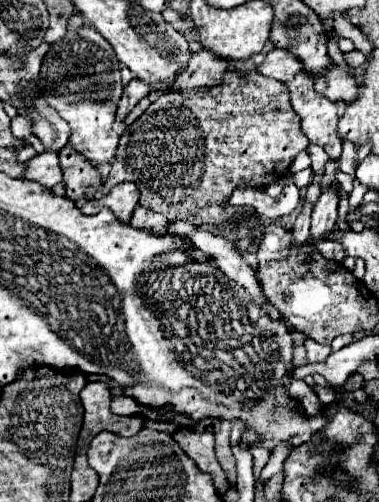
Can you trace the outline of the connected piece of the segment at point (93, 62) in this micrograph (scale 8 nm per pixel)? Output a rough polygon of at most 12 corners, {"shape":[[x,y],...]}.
{"shape":[[94,28],[66,32],[38,86],[68,144],[110,162],[120,62]]}

